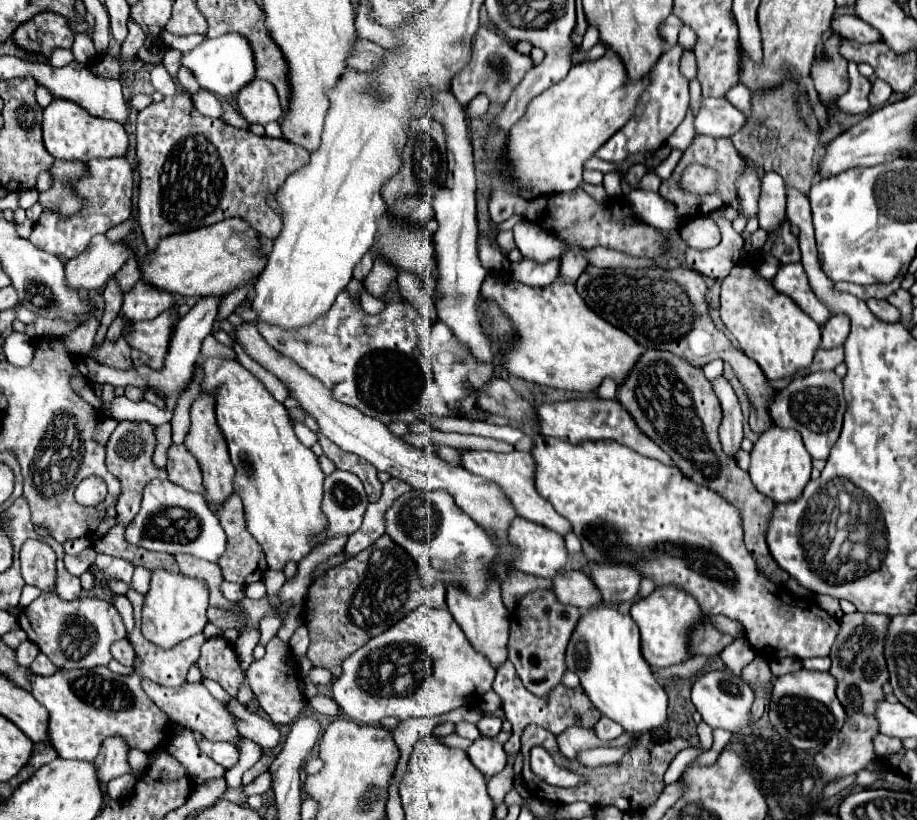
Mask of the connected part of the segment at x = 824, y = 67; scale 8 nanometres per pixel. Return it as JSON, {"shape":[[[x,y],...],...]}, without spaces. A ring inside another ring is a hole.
{"shape":[[[832,32],[830,38],[826,38],[820,48],[820,52],[828,52],[828,60],[816,58],[810,72],[816,92],[826,102],[832,98],[840,98],[848,88],[848,72],[846,72],[848,62],[836,52],[836,46],[840,46],[840,34]]]}

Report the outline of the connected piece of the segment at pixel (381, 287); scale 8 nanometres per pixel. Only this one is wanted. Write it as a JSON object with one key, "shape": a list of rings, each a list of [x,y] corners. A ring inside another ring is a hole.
{"shape":[[[374,258],[374,268],[372,268],[372,272],[368,274],[368,278],[364,280],[364,286],[366,286],[366,290],[368,290],[372,296],[380,298],[380,296],[388,290],[388,284],[390,284],[396,276],[398,276],[398,270],[396,270],[394,266],[390,266],[388,262],[384,262],[382,258],[380,258],[380,260]]]}

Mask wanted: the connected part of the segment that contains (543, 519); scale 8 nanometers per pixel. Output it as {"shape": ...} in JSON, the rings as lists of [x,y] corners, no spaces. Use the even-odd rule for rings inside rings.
{"shape":[[[462,452],[462,466],[478,476],[484,476],[490,482],[496,482],[514,502],[514,508],[518,512],[518,516],[528,518],[536,524],[542,524],[554,532],[558,532],[560,536],[566,536],[568,532],[572,532],[572,524],[568,524],[566,518],[562,518],[554,506],[542,498],[534,486],[534,458],[530,452],[510,452],[510,454],[496,454],[496,452]]]}

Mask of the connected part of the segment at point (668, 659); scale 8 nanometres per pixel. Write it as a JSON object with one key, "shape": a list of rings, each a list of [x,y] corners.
{"shape":[[[660,586],[648,598],[638,600],[632,606],[630,614],[640,628],[642,654],[652,668],[666,668],[666,666],[682,664],[692,658],[688,650],[688,640],[690,640],[688,632],[690,628],[694,628],[704,620],[704,612],[700,610],[700,606],[692,596],[688,596],[676,586]]]}

